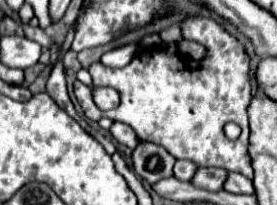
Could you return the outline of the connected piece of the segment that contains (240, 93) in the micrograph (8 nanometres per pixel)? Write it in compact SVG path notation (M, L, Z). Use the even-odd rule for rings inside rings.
M185 17L181 33L185 39L193 39L207 49L201 61L183 59L161 47L139 51L123 69L93 63L89 67L93 85L89 87L75 81L75 97L85 117L91 121L99 121L101 117L121 121L137 133L139 141L163 145L175 159L191 159L199 167L223 167L253 179L253 167L247 153L249 121L245 111L247 101L251 99L251 59L245 53L245 47L209 17ZM97 87L113 87L119 93L119 105L111 111L101 111L93 103L93 89ZM229 121L241 127L237 141L227 139L223 133L223 127Z

